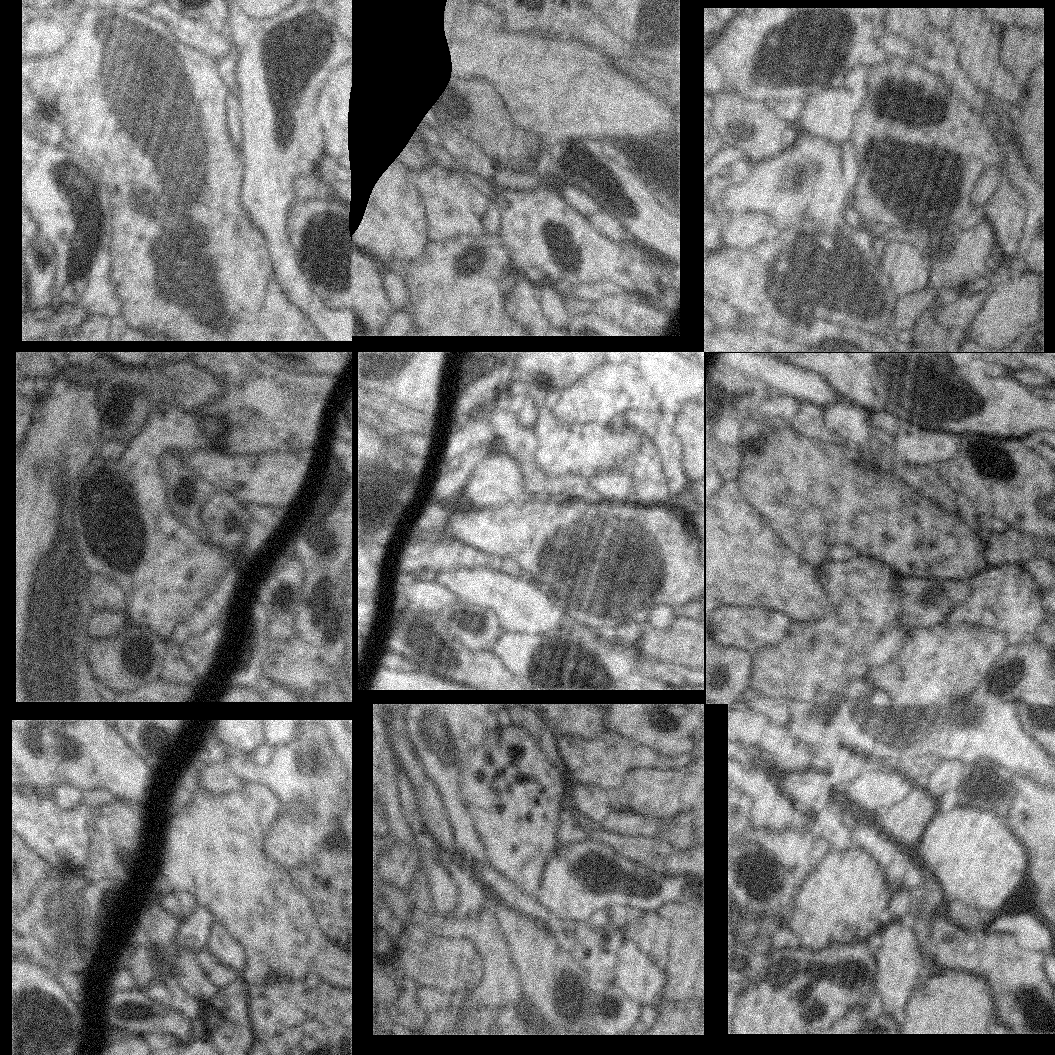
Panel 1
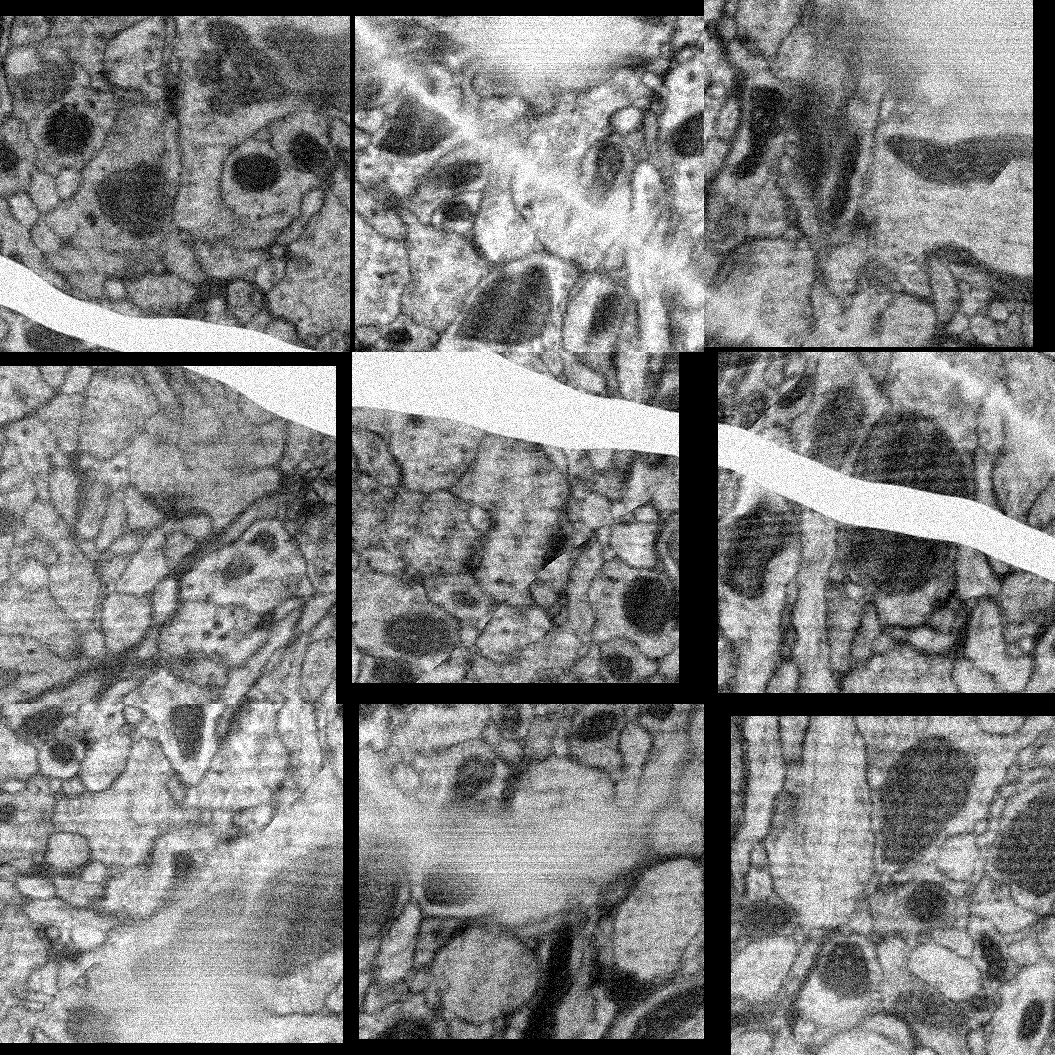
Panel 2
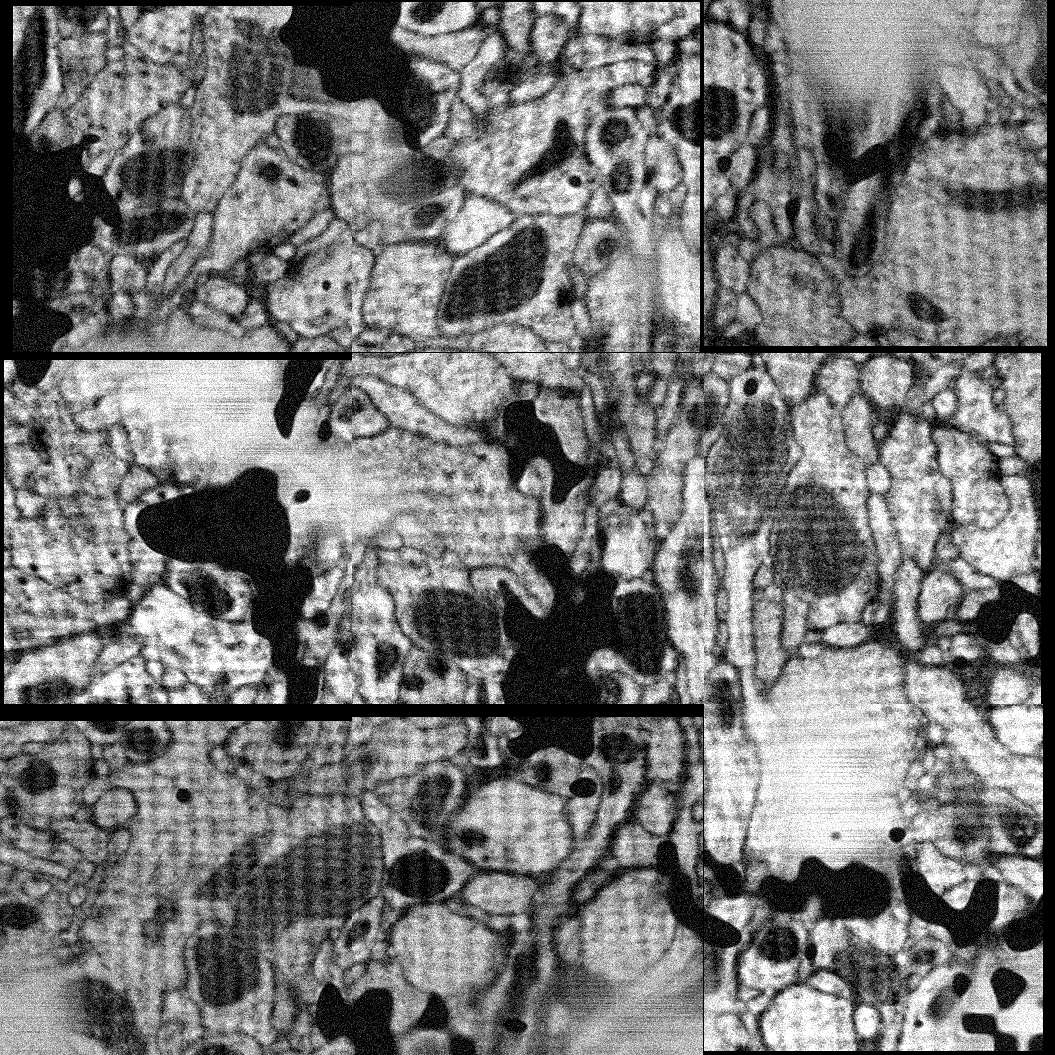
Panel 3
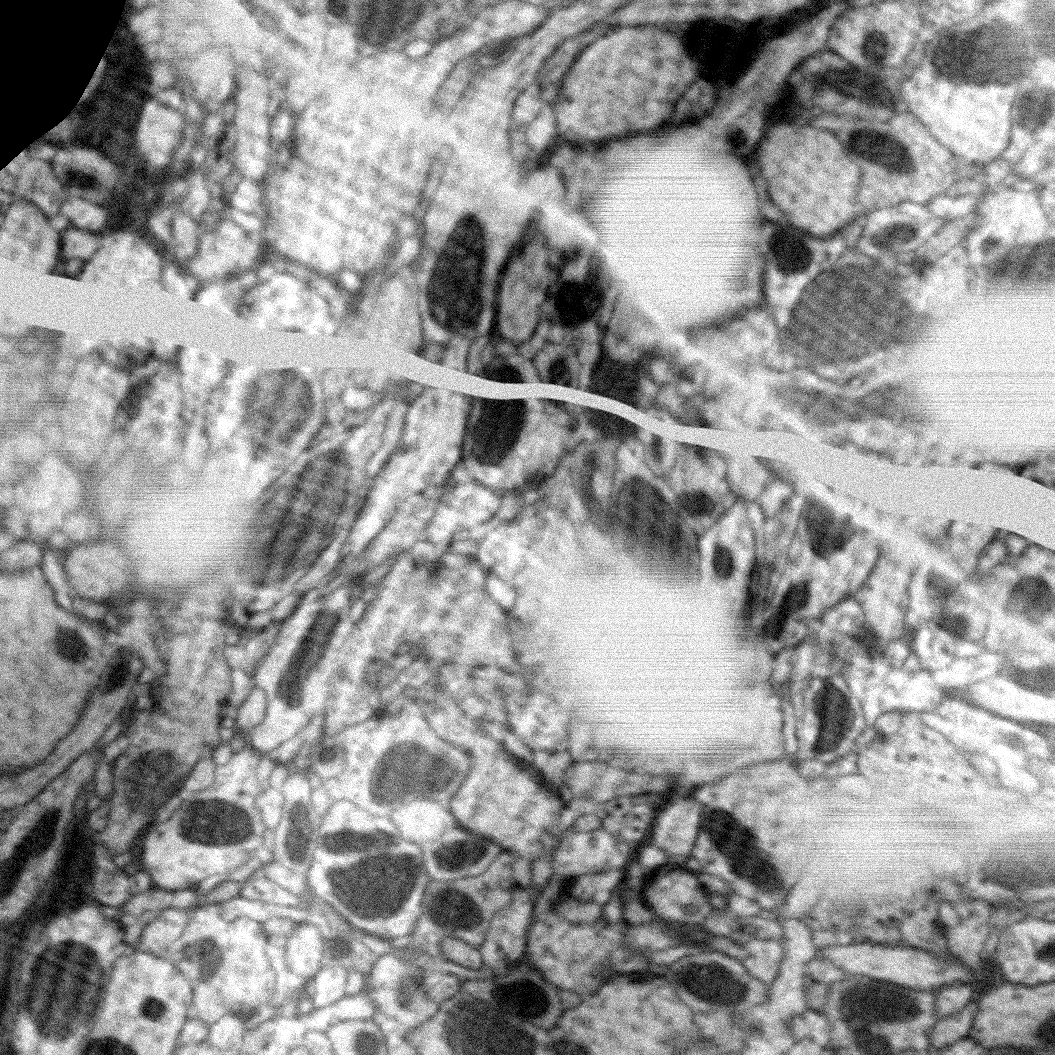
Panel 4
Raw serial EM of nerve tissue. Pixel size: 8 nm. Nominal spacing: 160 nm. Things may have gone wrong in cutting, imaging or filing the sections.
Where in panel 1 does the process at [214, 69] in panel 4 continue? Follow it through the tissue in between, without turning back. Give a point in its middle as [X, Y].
[832, 114]

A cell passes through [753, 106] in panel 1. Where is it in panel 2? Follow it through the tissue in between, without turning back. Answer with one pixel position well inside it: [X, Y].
[932, 773]

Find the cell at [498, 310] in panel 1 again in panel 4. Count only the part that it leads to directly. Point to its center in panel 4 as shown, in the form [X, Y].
[225, 961]

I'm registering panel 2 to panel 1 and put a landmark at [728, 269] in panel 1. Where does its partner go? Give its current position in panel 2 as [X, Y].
[913, 674]

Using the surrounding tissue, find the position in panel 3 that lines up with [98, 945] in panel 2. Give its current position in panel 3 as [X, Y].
[129, 911]

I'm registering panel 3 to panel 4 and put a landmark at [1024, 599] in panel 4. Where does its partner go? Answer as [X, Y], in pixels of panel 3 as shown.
[43, 769]

